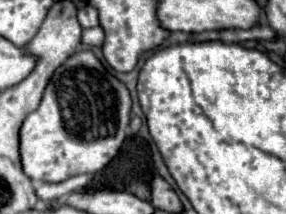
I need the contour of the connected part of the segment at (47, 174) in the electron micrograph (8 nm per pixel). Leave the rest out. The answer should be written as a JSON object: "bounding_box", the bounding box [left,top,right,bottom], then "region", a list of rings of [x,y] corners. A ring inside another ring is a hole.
{"bounding_box":[20,50,130,182],"region":[[[78,50],[52,74],[40,106],[20,130],[22,168],[32,180],[62,182],[76,174],[102,170],[126,140],[130,124],[130,92],[110,74],[92,50]]]}

